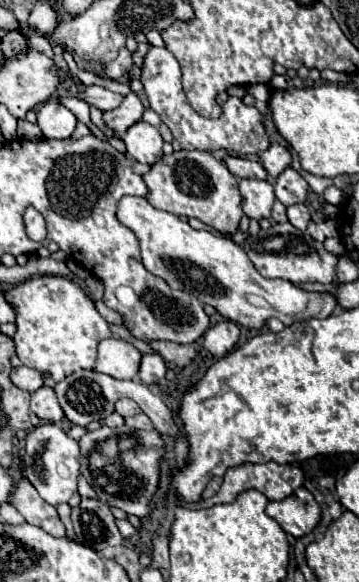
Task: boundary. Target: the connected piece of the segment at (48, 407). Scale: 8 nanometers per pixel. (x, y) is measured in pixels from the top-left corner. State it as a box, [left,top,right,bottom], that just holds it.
[31,386,65,426]

